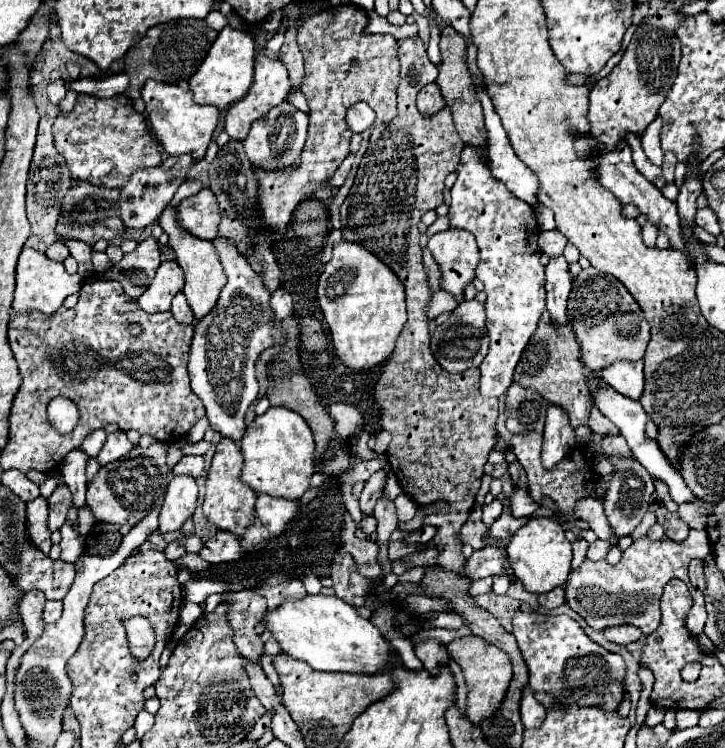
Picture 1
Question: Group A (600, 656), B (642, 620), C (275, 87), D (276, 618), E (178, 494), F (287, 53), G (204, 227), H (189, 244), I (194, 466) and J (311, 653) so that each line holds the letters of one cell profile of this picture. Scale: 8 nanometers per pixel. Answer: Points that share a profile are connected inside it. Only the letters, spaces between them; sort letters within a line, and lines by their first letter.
A
B
C
D J
E
F
G
H
I

